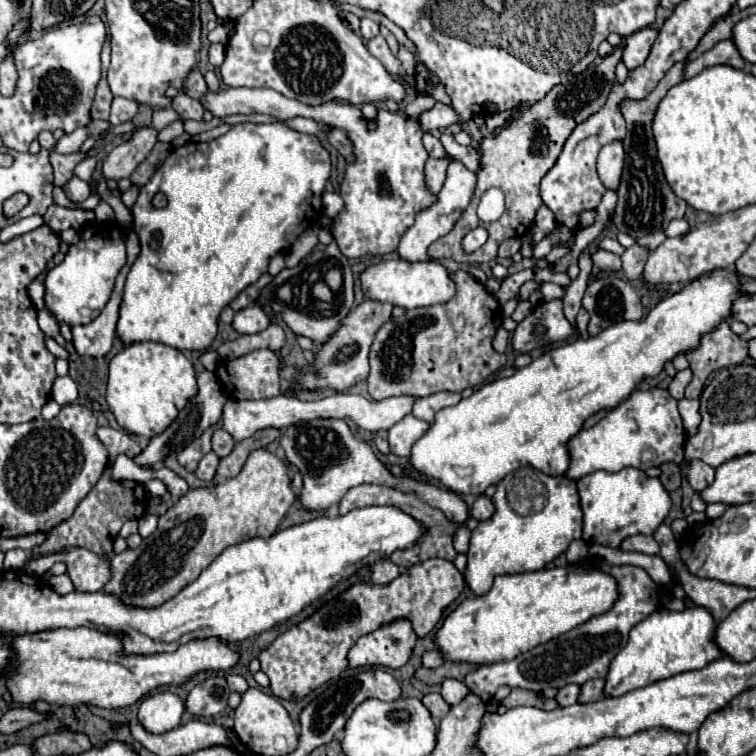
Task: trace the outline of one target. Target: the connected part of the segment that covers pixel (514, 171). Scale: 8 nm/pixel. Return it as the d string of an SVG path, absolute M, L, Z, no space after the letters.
M617 47L611 55L607 55L603 61L599 61L595 67L589 67L587 71L577 75L571 83L555 85L547 93L545 99L541 99L537 105L523 111L523 115L517 121L509 123L509 127L503 129L499 135L497 133L493 137L485 135L485 139L477 145L477 151L481 153L481 169L477 173L475 195L473 195L469 207L463 211L461 219L455 223L455 227L447 235L437 239L429 247L429 253L445 253L447 259L467 261L467 263L483 263L483 261L491 261L497 257L499 243L503 243L505 239L511 239L511 237L493 237L493 223L483 223L483 227L489 231L489 239L481 247L483 253L467 255L461 249L461 239L471 229L481 225L475 209L477 209L481 195L491 187L507 191L507 207L499 219L501 231L505 231L503 235L525 235L529 231L529 227L535 221L537 209L543 205L541 195L539 195L539 183L541 183L543 175L555 165L555 161L563 149L563 143L567 141L571 131L579 123L583 123L587 117L597 113L601 109L601 105L605 103L611 87L615 85L615 67L621 61L621 55L623 55L623 49Z

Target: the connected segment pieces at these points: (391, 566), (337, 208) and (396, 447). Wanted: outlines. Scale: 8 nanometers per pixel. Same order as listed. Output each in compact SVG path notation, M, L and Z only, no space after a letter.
M381 559L371 567L371 573L373 573L371 581L375 585L387 585L399 575L399 567L395 563L391 563L389 559Z
M325 193L323 195L323 213L331 219L335 219L343 209L343 199L337 193Z
M413 415L403 417L399 423L395 423L389 429L389 449L393 455L397 457L409 457L409 449L413 447L413 441L417 441L417 437L421 437L421 433L425 433L425 429L429 429L429 425Z

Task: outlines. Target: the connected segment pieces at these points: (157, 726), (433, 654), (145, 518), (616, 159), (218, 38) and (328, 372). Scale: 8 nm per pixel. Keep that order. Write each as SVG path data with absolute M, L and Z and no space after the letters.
M159 691L149 695L139 705L137 719L149 733L161 735L169 729L175 729L181 723L183 711L185 711L183 701L177 695L169 691Z
M425 651L421 655L421 665L423 667L439 667L443 663L445 663L445 659L443 659L443 655L439 651Z
M144 514L138 520L138 532L143 535L144 538L147 538L153 534L153 531L157 528L158 517L151 514Z
M621 141L609 143L599 151L597 157L597 173L605 189L617 191L619 179L621 179L621 169L623 169L623 145Z
M219 23L213 31L209 31L207 39L209 39L211 43L227 43L229 37L231 37L231 33L233 33L231 25L227 25L227 23Z
M363 301L359 303L339 325L339 329L331 335L331 339L323 345L319 345L319 351L315 353L313 363L307 367L299 369L295 375L295 381L291 381L289 391L293 395L301 391L323 391L323 389L335 389L335 391L347 391L355 383L363 381L369 375L369 345L373 343L373 333L389 321L393 305L385 303L381 305L379 301Z

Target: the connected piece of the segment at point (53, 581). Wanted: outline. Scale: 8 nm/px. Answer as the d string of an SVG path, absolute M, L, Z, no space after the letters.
M57 575L57 577L51 577L51 579L49 579L49 585L51 585L57 593L61 593L61 595L73 591L73 583L71 583L69 575Z

